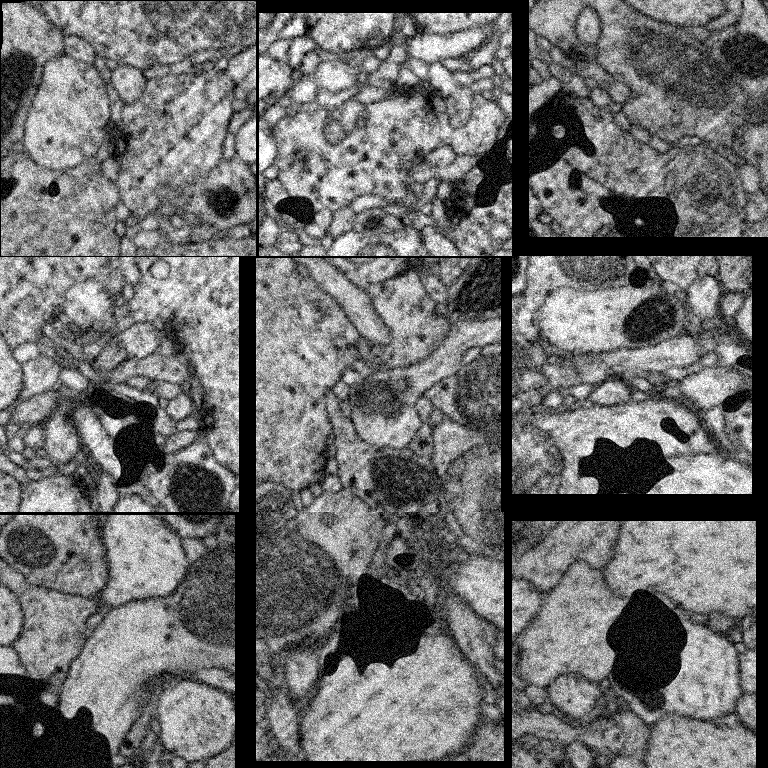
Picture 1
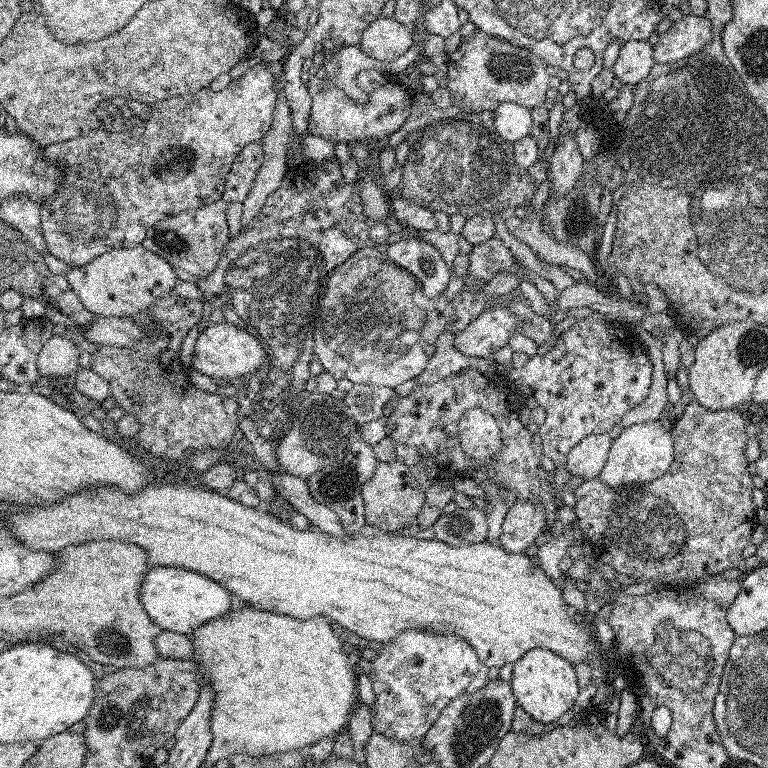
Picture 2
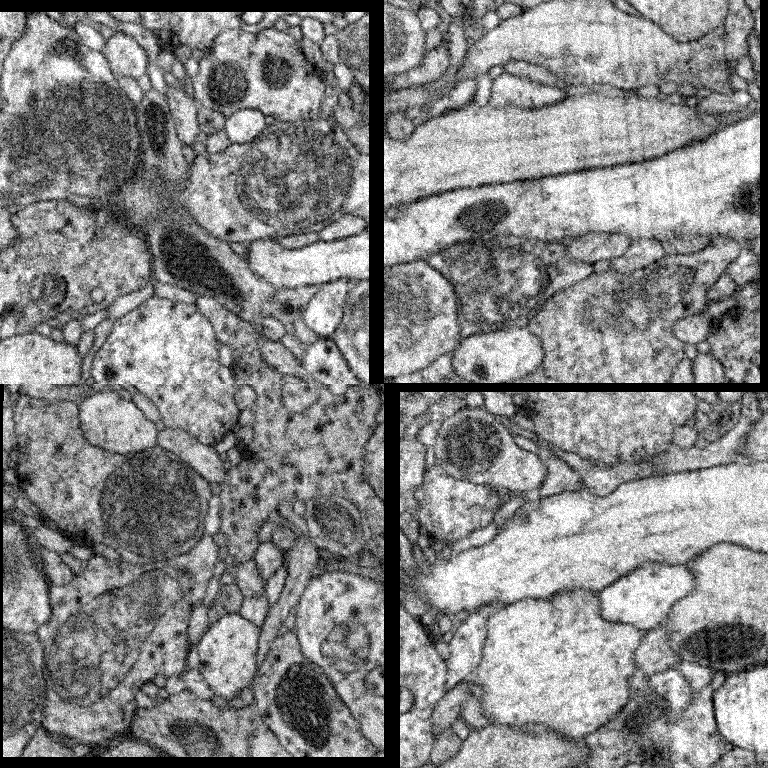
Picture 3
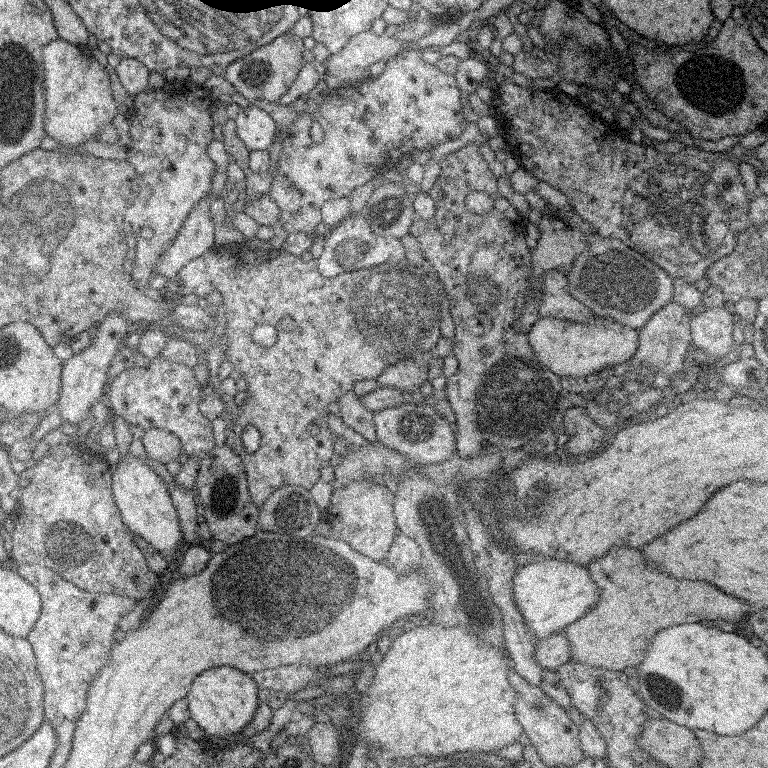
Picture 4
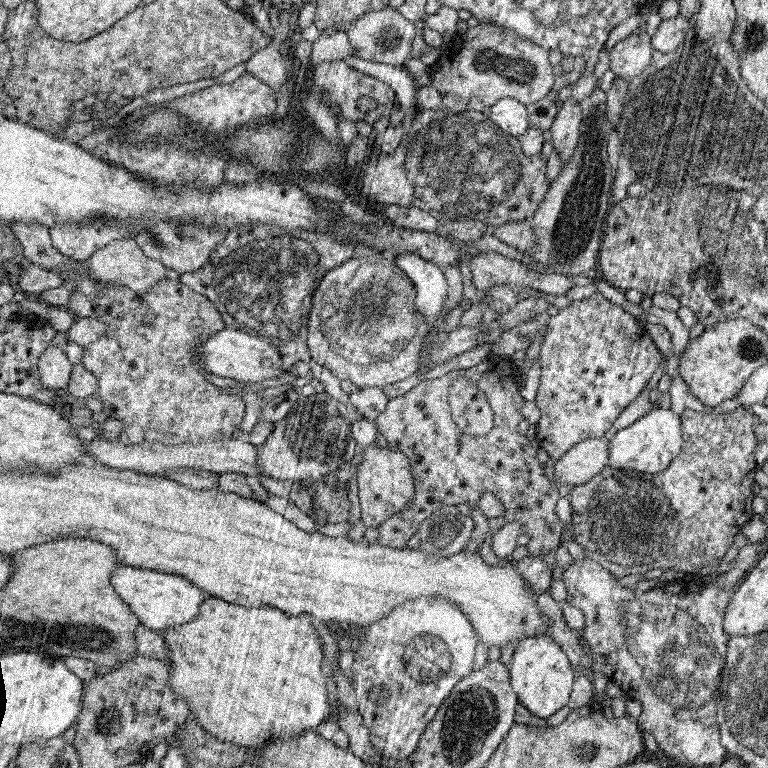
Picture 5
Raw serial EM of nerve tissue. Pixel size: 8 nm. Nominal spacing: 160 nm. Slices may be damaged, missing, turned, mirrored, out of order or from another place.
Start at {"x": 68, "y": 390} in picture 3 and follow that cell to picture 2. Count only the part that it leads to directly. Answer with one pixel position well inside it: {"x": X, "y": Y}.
{"x": 767, "y": 385}

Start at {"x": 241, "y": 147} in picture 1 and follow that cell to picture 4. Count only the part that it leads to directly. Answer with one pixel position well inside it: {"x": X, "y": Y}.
{"x": 257, "y": 130}

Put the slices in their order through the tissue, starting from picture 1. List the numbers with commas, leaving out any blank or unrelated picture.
1, 4, 2, 5, 3

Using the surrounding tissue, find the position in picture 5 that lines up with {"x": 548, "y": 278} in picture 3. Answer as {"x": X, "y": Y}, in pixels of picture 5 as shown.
{"x": 211, "y": 279}

